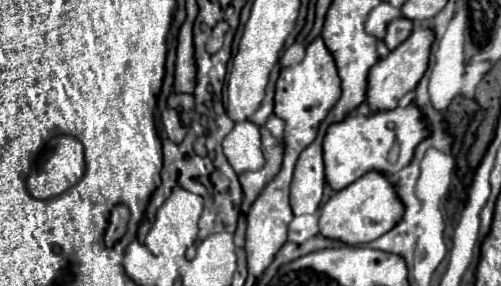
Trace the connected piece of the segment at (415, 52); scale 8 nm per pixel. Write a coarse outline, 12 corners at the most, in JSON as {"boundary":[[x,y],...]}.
{"boundary":[[416,27],[370,69],[372,111],[394,109],[428,67],[436,33]]}

